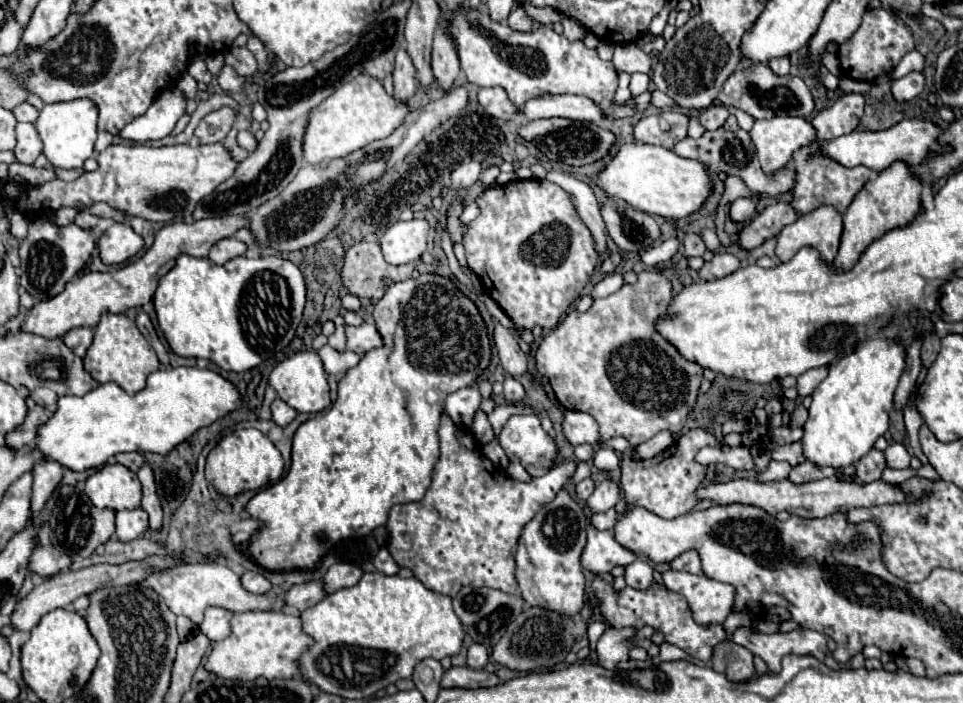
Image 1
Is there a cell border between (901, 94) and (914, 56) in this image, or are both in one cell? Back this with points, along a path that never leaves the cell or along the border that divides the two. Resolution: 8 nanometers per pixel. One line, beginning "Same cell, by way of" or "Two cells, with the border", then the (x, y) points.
Two cells, with the border (893, 81), (903, 78), (904, 76), (906, 76), (906, 74), (909, 74), (910, 72), (923, 72)

